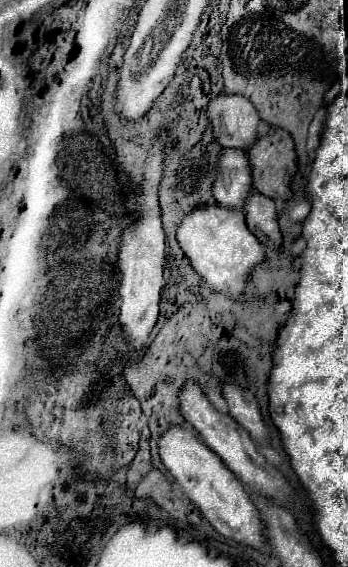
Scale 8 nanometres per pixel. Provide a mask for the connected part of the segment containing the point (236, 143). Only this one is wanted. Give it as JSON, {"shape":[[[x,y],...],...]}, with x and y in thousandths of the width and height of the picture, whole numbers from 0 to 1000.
{"shape":[[[629,164],[601,178],[595,210],[629,256],[687,259],[698,266],[733,249],[750,213],[739,192],[698,168],[664,164]]]}

